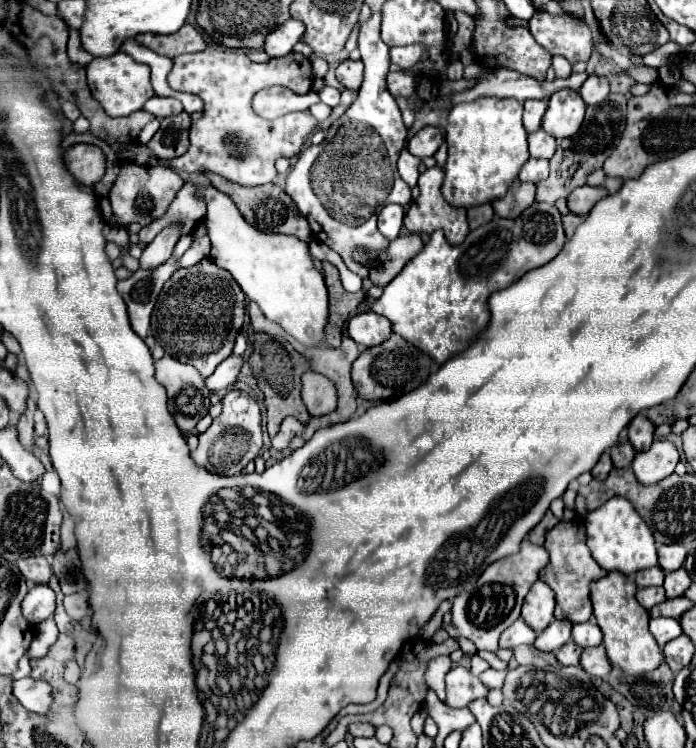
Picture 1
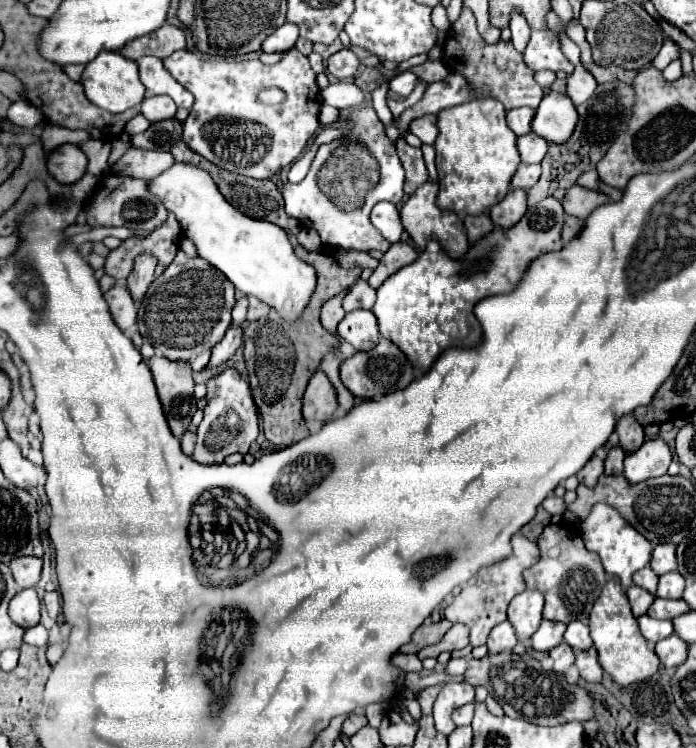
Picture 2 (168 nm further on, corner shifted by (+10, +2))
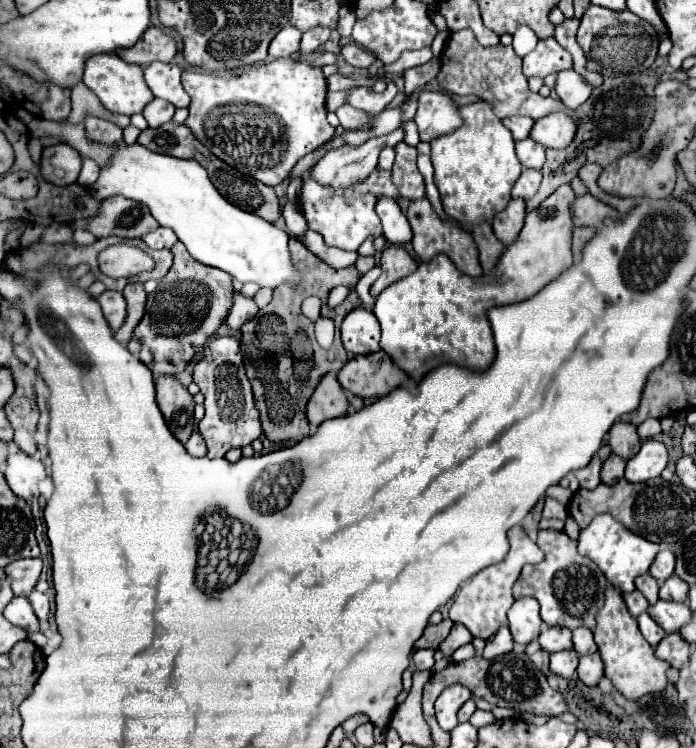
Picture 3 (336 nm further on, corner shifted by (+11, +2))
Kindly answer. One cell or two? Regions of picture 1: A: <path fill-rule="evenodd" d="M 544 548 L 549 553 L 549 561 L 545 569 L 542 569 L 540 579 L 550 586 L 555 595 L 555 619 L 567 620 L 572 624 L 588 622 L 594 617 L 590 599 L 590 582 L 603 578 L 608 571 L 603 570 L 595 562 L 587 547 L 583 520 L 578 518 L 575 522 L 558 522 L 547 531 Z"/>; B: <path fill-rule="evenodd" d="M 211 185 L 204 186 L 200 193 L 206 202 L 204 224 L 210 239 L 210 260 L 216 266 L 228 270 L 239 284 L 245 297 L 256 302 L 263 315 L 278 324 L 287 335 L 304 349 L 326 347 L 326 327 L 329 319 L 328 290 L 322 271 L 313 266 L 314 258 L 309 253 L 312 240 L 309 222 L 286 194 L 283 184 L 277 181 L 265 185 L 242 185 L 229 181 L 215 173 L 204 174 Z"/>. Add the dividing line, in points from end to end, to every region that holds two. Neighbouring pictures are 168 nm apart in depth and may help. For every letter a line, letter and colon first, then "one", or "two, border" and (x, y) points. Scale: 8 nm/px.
A: one
B: two, border (211, 185), (222, 191), (236, 205), (242, 217), (260, 231), (290, 234), (308, 243)

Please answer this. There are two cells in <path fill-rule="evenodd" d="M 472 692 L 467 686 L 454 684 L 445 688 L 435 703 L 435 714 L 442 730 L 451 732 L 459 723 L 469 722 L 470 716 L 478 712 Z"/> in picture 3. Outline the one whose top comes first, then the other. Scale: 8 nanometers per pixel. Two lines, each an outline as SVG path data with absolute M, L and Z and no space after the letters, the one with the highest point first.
M460 683L445 688L435 703L435 714L440 728L445 732L451 732L459 724L458 710L471 699L473 696L470 689Z
M473 699L468 700L465 704L463 704L463 706L458 710L457 713L458 723L469 722L470 716L478 712L476 707L477 706L474 703Z

